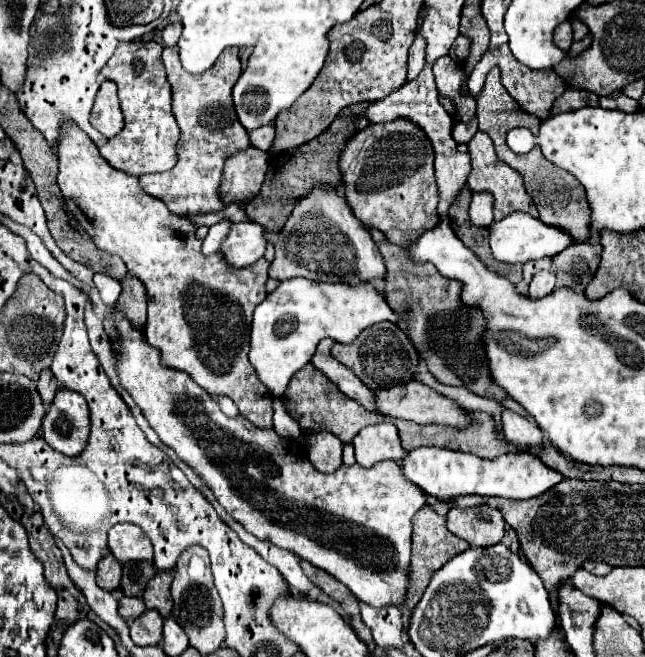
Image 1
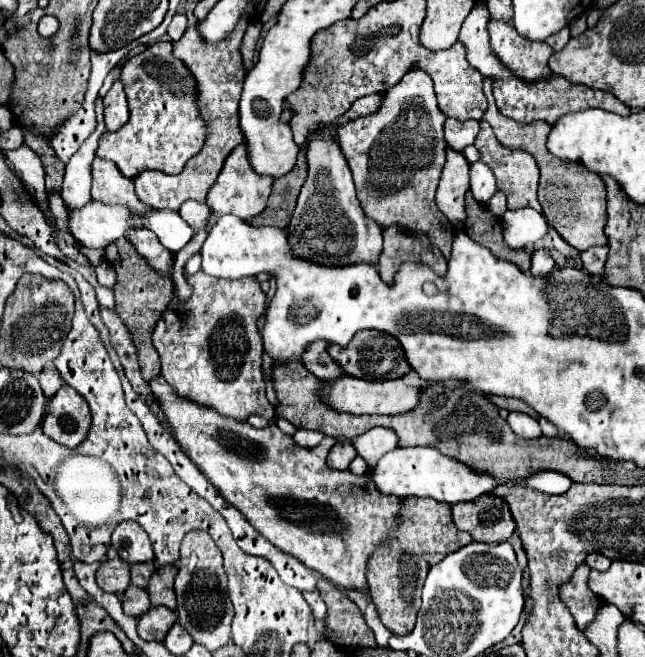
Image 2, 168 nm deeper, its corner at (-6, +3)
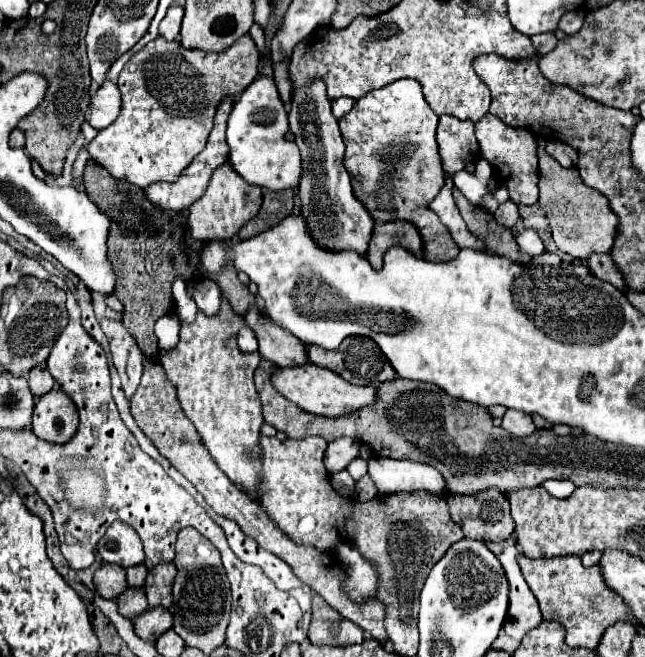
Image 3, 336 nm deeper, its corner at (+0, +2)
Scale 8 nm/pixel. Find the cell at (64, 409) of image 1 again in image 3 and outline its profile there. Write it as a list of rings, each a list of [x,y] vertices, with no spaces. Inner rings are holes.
[[[50,390],[44,394],[32,416],[32,432],[48,442],[66,444],[78,430],[78,410],[68,394]]]

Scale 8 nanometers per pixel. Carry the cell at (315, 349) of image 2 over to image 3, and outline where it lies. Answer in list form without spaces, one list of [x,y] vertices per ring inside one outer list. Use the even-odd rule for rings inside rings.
[[[250,308],[246,312],[246,324],[256,332],[260,342],[260,356],[274,362],[276,366],[304,366],[308,364],[308,350],[296,336],[274,326],[268,318],[260,320],[260,308]]]

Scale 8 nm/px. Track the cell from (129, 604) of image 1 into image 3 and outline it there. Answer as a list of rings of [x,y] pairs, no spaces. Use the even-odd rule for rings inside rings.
[[[126,588],[120,596],[118,596],[118,612],[124,618],[136,618],[138,614],[148,610],[148,602],[146,602],[146,594],[142,588]]]

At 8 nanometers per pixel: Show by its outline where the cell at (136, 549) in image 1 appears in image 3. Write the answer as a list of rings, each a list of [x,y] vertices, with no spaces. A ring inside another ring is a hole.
[[[114,522],[98,542],[98,554],[104,562],[120,564],[122,568],[142,564],[144,550],[136,530],[124,522]]]

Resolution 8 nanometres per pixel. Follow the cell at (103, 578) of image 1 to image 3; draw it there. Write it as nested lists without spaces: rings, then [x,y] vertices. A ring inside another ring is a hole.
[[[102,564],[94,572],[94,586],[100,596],[114,600],[128,588],[126,570],[120,568],[118,564]]]

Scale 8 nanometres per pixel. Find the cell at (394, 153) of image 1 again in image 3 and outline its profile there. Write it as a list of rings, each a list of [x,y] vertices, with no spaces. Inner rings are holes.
[[[412,78],[396,80],[368,92],[364,98],[356,100],[356,106],[344,118],[340,118],[340,132],[346,144],[344,166],[352,178],[354,196],[376,222],[412,222],[422,234],[424,258],[430,262],[452,260],[460,252],[448,228],[428,208],[446,178],[436,146],[436,124],[438,116],[424,100],[420,82]]]

